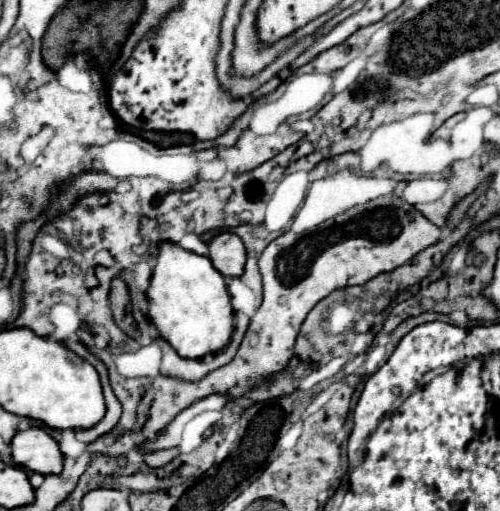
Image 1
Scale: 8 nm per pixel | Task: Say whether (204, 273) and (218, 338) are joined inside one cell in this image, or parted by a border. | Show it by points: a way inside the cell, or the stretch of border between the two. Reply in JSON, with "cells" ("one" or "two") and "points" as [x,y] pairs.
{"cells":"one","points":[[213,306]]}

